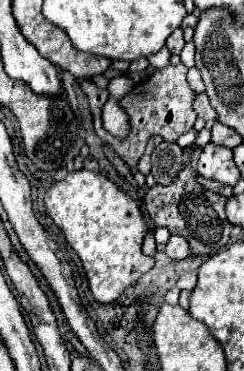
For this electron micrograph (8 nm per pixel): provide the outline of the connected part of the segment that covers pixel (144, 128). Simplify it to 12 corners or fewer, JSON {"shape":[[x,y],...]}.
{"shape":[[183,64],[155,70],[119,100],[129,134],[101,124],[109,90],[81,82],[97,136],[135,168],[153,134],[177,142],[193,128]]}

